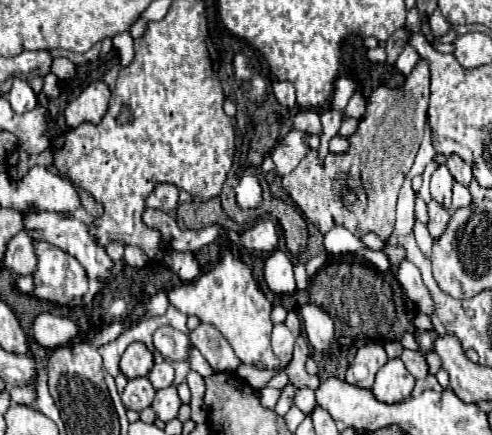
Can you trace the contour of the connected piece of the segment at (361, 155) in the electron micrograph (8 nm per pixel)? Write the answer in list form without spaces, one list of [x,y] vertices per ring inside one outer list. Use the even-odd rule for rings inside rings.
[[[421,60],[401,88],[379,86],[371,94],[367,112],[359,120],[357,132],[349,138],[351,146],[347,154],[327,156],[325,164],[319,164],[317,150],[309,150],[301,164],[289,176],[283,176],[283,188],[289,192],[307,220],[313,222],[323,234],[333,226],[345,226],[357,238],[367,232],[375,232],[385,242],[391,236],[395,224],[397,194],[407,172],[413,166],[427,122],[429,76],[429,64]],[[343,186],[353,186],[355,194],[363,186],[367,202],[357,200],[353,206],[345,206]]]

